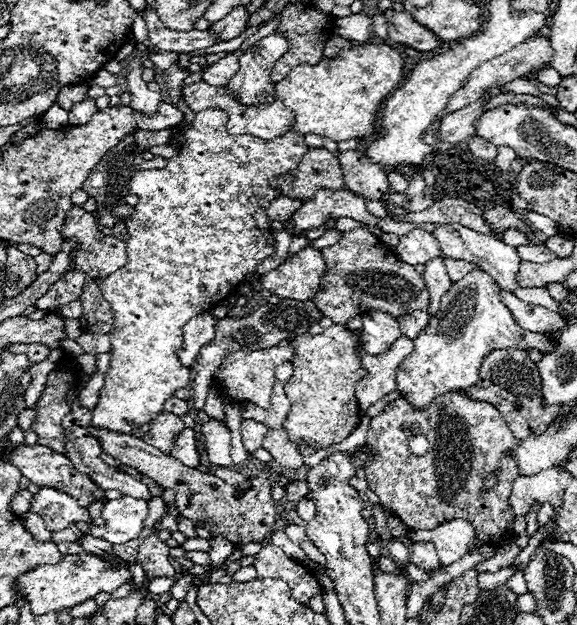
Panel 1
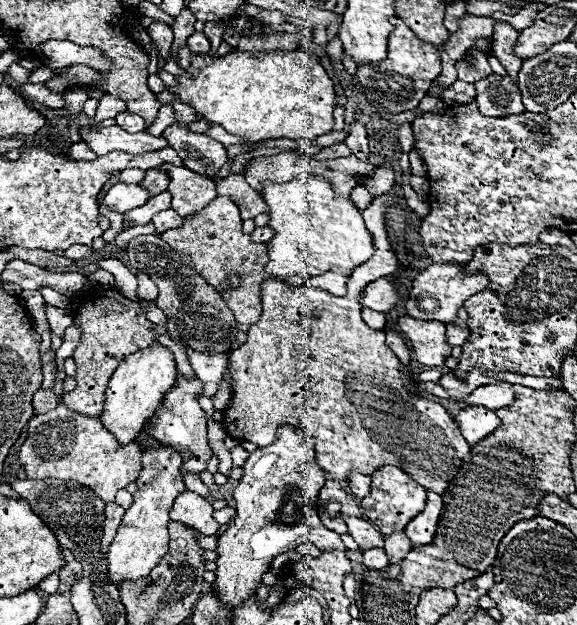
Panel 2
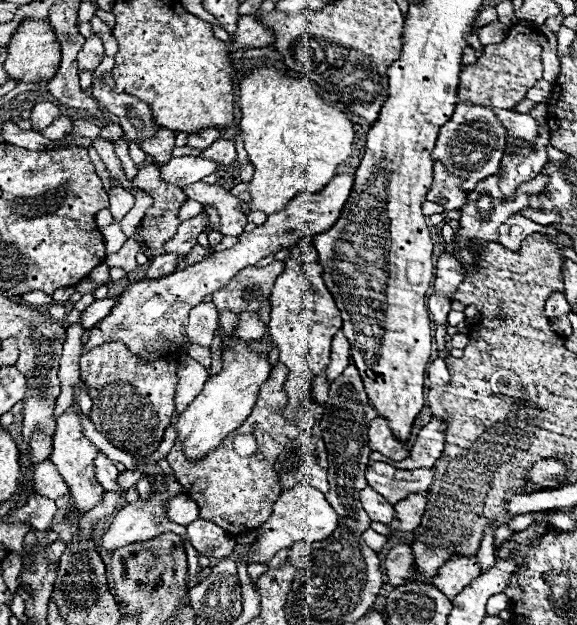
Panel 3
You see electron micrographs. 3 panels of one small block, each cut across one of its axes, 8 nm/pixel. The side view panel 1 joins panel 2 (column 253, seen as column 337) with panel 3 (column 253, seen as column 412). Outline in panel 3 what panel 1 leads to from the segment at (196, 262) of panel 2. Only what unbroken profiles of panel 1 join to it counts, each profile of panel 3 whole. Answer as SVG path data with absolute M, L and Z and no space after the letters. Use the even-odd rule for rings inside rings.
M274 260L264 268L248 266L240 270L224 288L212 294L212 302L218 310L232 310L236 314L252 310L258 312L266 304L276 276L280 276L284 264Z

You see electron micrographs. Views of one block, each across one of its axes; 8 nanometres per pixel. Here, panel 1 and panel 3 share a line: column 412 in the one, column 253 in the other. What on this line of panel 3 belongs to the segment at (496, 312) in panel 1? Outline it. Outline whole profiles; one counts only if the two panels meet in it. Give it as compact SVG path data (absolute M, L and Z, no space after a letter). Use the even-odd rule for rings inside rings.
M232 338L230 348L222 352L222 370L206 380L204 390L196 396L196 400L184 410L184 414L176 422L178 440L184 444L186 458L198 460L200 456L206 456L250 416L258 400L260 386L272 370L268 356L256 356L250 344L252 340Z

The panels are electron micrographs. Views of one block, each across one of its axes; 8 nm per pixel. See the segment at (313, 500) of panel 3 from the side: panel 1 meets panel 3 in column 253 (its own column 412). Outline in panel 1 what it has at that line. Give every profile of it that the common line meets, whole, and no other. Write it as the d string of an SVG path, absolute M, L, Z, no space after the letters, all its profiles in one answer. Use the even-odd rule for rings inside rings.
M412 544L410 548L410 562L416 564L422 570L432 570L440 564L438 556L436 556L436 548L434 544Z

